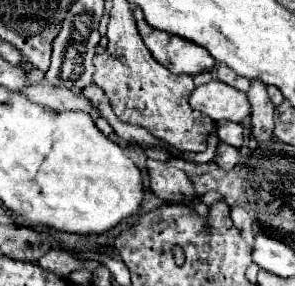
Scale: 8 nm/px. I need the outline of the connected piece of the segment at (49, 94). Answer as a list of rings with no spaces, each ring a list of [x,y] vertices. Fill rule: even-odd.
[[[42,82],[42,84],[36,84],[36,86],[28,86],[22,94],[30,102],[42,104],[46,108],[54,108],[54,110],[82,110],[82,112],[88,112],[88,114],[92,114],[96,118],[96,112],[92,110],[90,102],[82,94],[74,94],[72,90],[50,86],[48,82]]]

